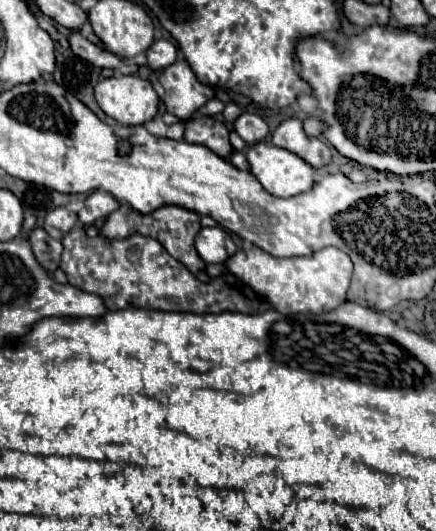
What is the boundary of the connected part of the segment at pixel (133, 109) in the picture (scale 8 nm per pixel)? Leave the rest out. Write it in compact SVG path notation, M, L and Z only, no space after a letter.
M115 75L109 79L101 79L95 85L95 99L107 117L113 117L121 125L143 125L157 115L159 109L159 95L155 93L153 85L147 79L135 75Z

